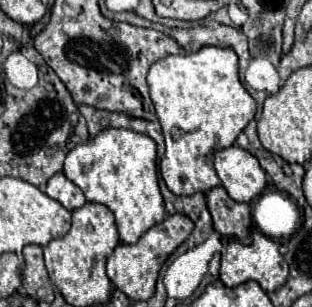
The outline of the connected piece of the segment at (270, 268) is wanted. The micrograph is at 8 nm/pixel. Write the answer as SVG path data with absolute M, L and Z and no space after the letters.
M252 231L250 235L250 243L244 245L237 239L231 239L226 247L226 253L222 255L222 265L220 265L220 279L224 281L224 285L228 287L238 287L240 283L246 281L258 281L260 287L264 291L274 291L278 287L282 287L288 279L288 263L284 261L284 257L278 251L278 243L270 237L266 237L260 231Z

